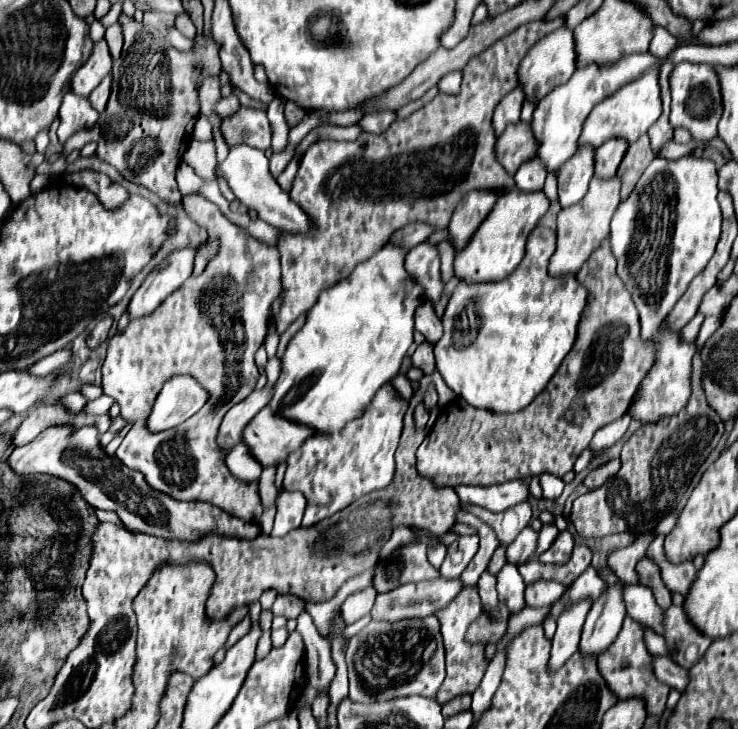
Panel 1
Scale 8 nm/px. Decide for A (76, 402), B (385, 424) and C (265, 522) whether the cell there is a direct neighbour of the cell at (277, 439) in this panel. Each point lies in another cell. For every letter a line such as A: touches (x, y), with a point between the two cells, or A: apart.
A: apart
B: touches (299, 446)
C: apart

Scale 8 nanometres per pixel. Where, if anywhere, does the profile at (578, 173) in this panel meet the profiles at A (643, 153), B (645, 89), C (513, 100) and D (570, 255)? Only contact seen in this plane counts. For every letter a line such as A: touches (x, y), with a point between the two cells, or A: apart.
A: apart
B: touches (588, 145)
C: apart
D: touches (581, 198)

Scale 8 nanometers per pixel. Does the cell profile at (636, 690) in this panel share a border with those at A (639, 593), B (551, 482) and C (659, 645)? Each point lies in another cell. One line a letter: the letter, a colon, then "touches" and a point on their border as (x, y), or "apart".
A: touches (636, 621)
B: apart
C: touches (645, 643)

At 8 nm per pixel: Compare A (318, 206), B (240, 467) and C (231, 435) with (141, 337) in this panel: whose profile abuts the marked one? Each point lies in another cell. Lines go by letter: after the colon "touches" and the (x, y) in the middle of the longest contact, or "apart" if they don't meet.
A: touches (280, 268)
B: touches (234, 473)
C: touches (224, 417)

